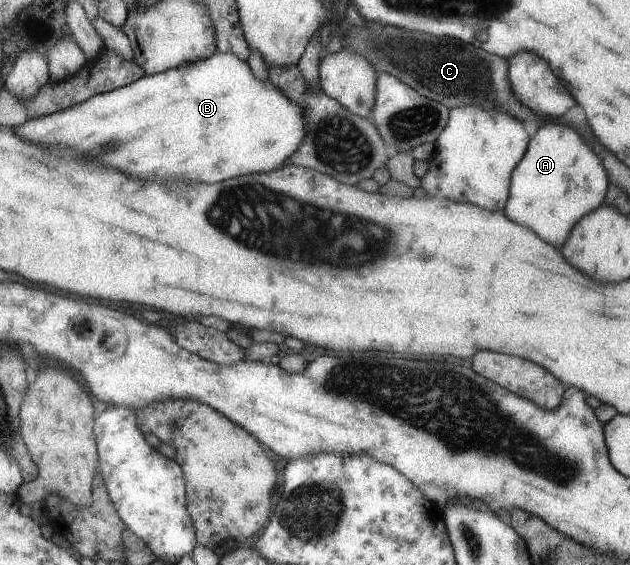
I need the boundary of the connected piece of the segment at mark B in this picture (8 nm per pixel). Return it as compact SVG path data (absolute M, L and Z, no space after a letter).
M215 52L207 59L197 59L197 63L185 63L177 69L143 75L65 111L29 119L17 129L17 133L31 141L75 147L95 159L103 159L105 165L113 165L129 177L175 179L177 175L177 179L215 183L247 173L267 173L286 163L303 141L307 129L305 123L303 105L293 103L271 81L257 79L245 60L237 59L231 53Z

